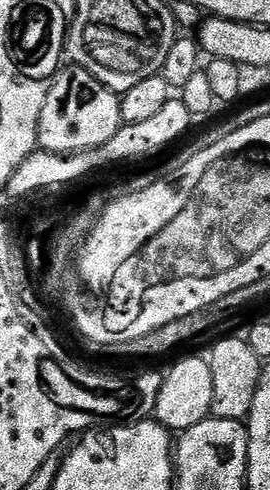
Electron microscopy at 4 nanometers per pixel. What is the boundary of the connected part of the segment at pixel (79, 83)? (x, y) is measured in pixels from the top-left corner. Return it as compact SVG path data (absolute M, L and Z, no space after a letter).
M65 68L49 87L47 104L43 104L43 112L39 116L37 144L40 149L50 150L52 154L78 154L81 150L94 150L107 144L122 125L120 97L95 80L91 72Z

